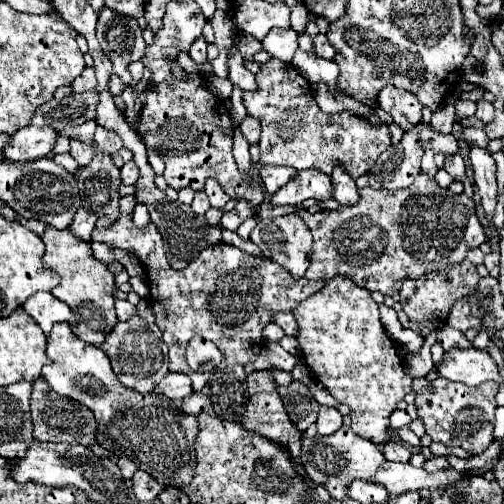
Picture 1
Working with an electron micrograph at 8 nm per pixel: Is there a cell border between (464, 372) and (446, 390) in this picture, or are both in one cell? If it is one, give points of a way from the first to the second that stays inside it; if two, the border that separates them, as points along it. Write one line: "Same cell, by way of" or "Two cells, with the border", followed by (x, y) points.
Two cells, with the border (440, 376), (445, 377), (450, 381), (459, 382), (459, 384), (466, 384), (468, 385), (468, 387), (471, 388), (487, 383), (492, 383), (496, 386)

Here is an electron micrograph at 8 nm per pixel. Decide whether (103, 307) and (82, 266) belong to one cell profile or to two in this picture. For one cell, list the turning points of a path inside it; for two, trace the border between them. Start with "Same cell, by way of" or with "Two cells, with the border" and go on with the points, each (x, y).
Same cell, by way of (90, 287)

